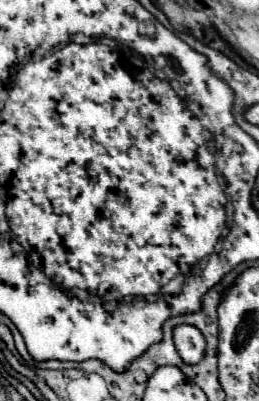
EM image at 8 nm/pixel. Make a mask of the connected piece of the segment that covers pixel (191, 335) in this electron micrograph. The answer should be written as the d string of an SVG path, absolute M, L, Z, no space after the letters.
M177 326L173 330L175 348L185 364L199 364L205 356L205 338L195 326Z

